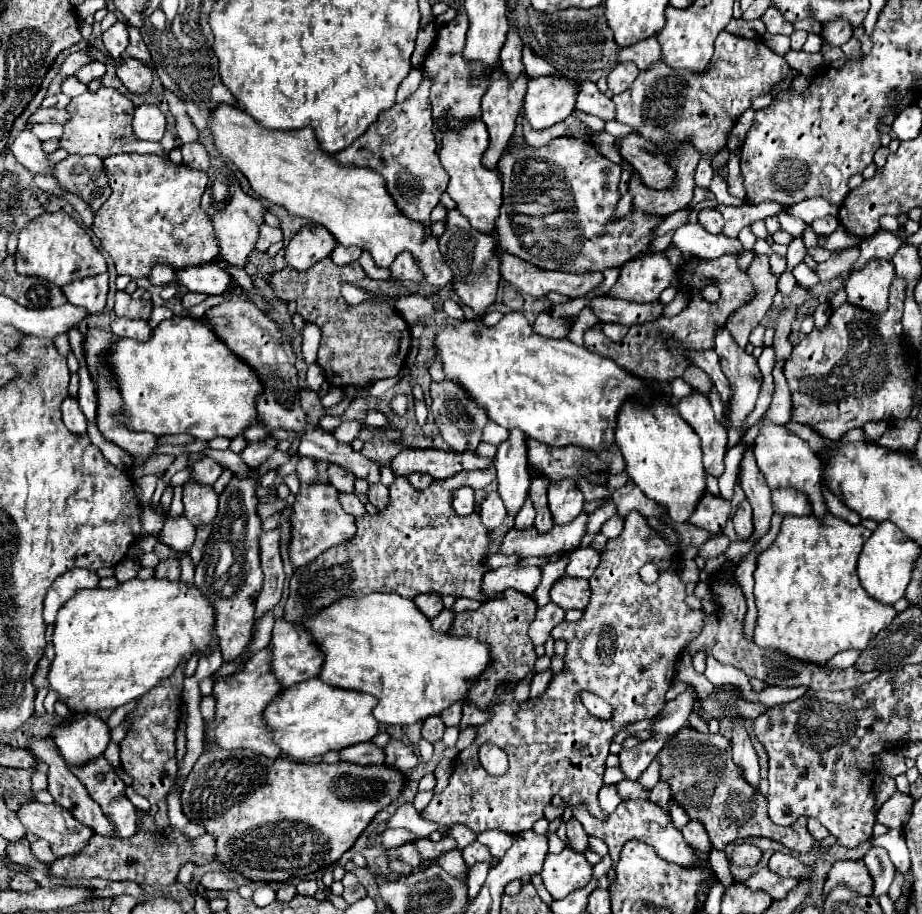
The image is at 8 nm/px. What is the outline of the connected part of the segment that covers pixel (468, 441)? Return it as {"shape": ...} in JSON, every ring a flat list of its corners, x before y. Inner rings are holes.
{"shape":[[441,380,441,382,431,382,429,386,429,394,431,394,431,412,435,416,435,424,441,430,441,436,445,438,445,442,455,450,455,452,463,452,463,450,475,450,481,442,483,436,483,428,489,422,487,418,487,410,483,410,465,390,461,384,453,382,453,380]]}

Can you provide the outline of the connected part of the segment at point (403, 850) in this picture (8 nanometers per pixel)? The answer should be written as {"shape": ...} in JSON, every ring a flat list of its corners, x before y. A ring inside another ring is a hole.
{"shape":[[407,842,407,844,403,844,401,848,393,848,393,850,389,850,389,858,397,858,397,856,399,856,401,860,409,862,411,866,417,866,417,864,421,862,421,858,419,858,417,848,415,848,413,842]]}

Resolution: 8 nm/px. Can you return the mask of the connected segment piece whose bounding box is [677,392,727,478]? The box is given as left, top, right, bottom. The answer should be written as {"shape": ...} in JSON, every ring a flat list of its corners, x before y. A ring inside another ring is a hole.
{"shape":[[693,392,677,406,681,418,697,432,703,448,703,464,709,476,719,478,723,474,723,458,727,452,727,428,715,420,713,408,707,396]]}

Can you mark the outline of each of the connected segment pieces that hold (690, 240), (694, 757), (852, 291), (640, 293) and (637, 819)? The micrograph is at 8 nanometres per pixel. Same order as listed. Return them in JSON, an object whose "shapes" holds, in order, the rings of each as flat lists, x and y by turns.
{"shapes":[[[683,224,677,228,671,246,679,248,681,254,689,252,697,258,719,258,723,254,743,254,743,246,739,240,727,238,723,234,713,236,699,224]],[[681,730,671,740,671,746,665,746,659,752,661,778,671,784,671,796,681,804,689,818,699,818,715,850,725,850,727,844,749,838,735,834,763,834,763,838,777,840,795,852,811,852,817,846,817,840,807,830,807,818,799,818,795,826,775,826,767,818,767,798,761,790,755,790,745,782,741,768,731,758,731,740,721,734,703,734,697,730]],[[871,260,867,262,861,270,851,272,845,290,847,290,847,300,863,310,883,312,887,310,887,298,889,298,889,286,891,280,895,278,895,268,889,260]],[[663,252,639,256,621,268,615,286,607,296,629,302,655,302,659,300,659,294,669,288,673,272,675,270]],[[625,800,625,802,621,802,617,806,617,810,609,816,607,822,599,822,597,818,591,818,591,814,587,814,587,810,583,810,583,806,575,806,573,814,583,824,583,828,585,828,585,832,589,836,597,836,609,846,609,854,613,856,613,864,609,870,609,884,615,881,615,868,620,858,621,848,631,838,643,838,645,844,653,844,653,848,659,852,661,858,665,858,665,860,669,860,673,864,685,866,685,868,693,866,697,860,709,860,709,852,701,854,695,848,691,848,683,840,683,834,673,826,669,814,661,806,653,804,651,800]]]}

